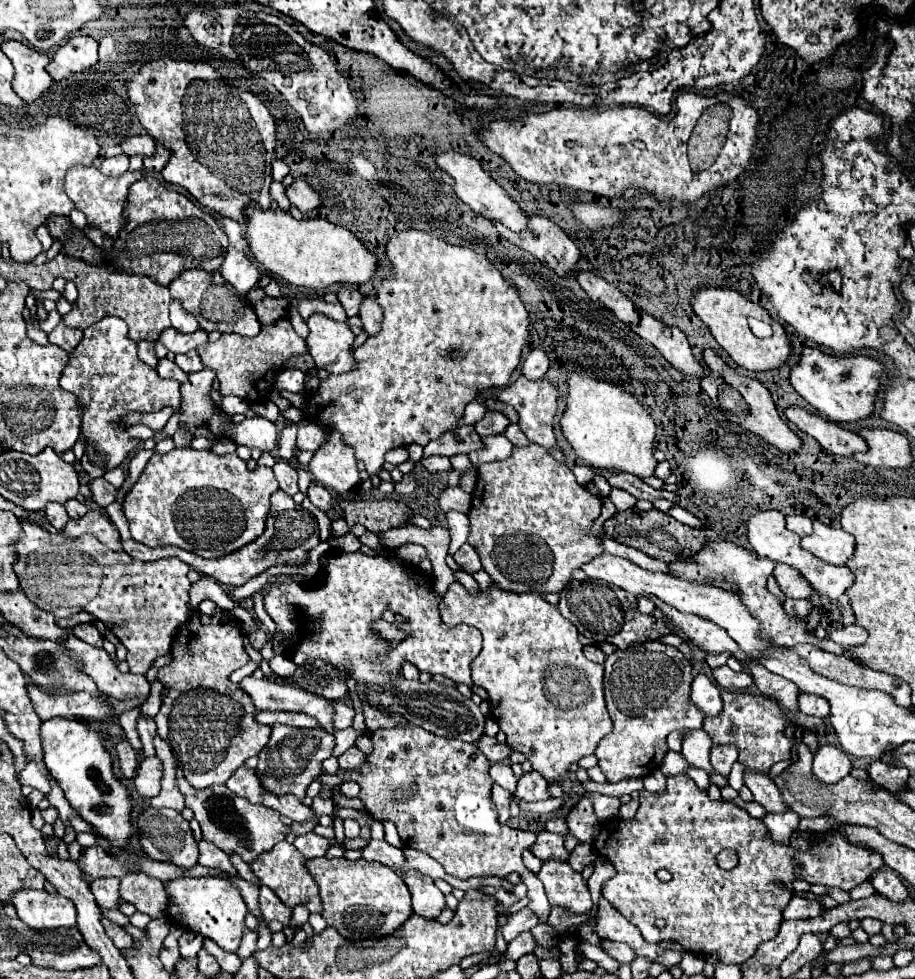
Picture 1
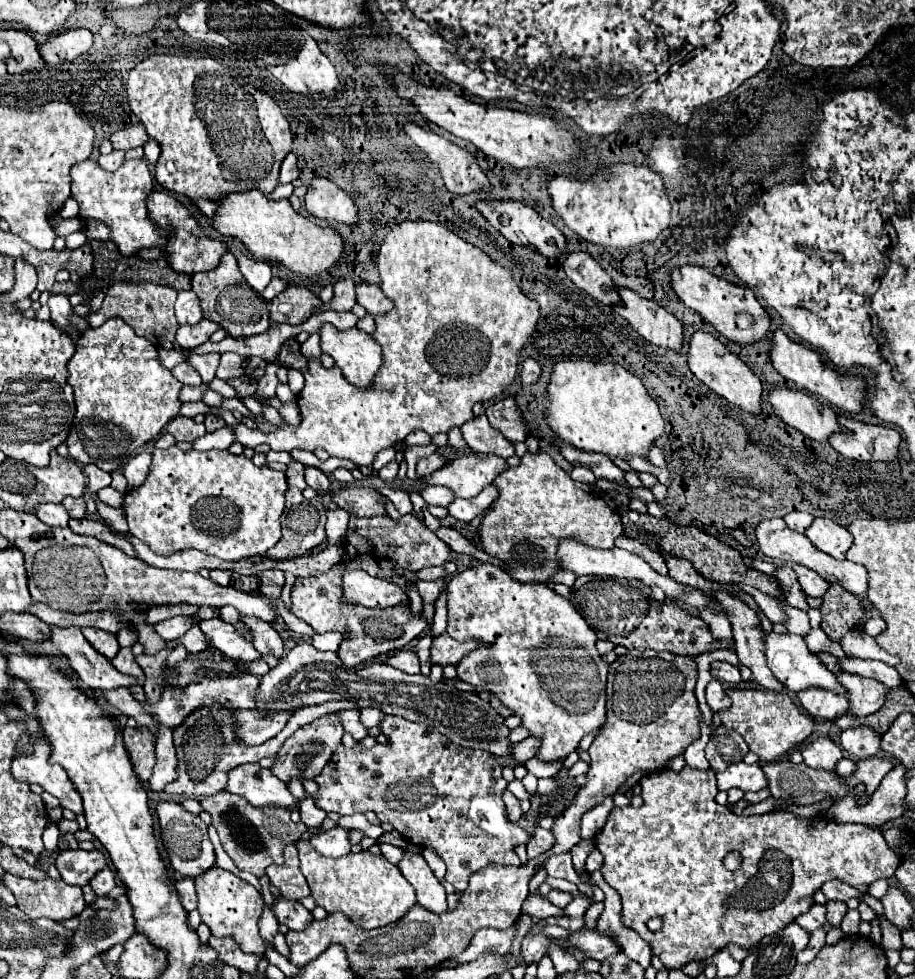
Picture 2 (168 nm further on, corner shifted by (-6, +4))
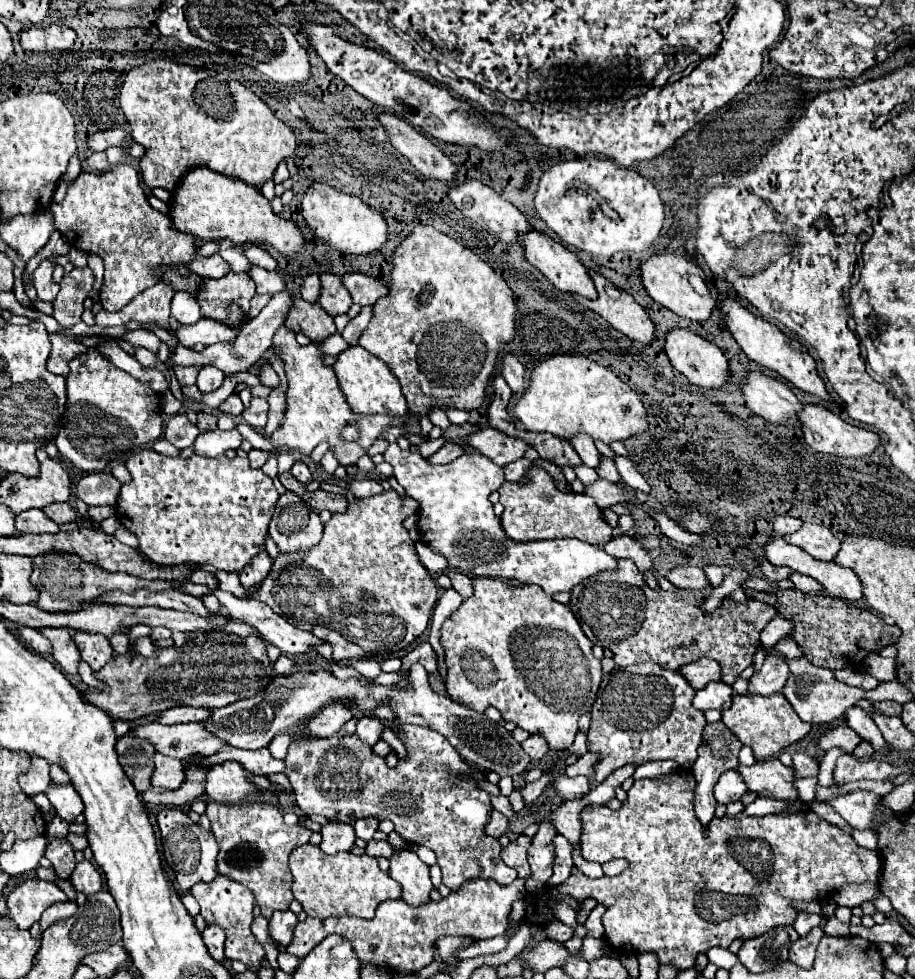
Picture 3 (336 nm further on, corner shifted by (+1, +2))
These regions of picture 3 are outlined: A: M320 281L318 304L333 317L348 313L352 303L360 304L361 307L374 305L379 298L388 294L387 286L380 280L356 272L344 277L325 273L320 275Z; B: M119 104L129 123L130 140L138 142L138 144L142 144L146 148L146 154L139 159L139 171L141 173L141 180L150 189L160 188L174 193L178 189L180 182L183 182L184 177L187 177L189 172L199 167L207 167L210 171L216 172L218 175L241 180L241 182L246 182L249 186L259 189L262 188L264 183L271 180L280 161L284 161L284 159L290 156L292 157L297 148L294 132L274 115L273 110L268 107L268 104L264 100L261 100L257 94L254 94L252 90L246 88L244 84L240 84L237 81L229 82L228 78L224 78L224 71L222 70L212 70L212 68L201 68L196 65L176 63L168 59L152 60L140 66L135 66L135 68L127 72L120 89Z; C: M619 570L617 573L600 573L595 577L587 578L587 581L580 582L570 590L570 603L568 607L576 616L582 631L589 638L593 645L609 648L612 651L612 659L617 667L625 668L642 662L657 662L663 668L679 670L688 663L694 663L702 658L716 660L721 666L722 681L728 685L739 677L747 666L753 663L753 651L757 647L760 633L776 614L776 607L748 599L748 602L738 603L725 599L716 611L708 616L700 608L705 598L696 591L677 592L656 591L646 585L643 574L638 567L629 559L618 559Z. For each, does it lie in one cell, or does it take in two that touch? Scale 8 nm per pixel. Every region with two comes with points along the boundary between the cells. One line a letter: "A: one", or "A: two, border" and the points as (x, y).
A: two, border (341, 277), (341, 284), (349, 293), (353, 302)
B: one
C: one

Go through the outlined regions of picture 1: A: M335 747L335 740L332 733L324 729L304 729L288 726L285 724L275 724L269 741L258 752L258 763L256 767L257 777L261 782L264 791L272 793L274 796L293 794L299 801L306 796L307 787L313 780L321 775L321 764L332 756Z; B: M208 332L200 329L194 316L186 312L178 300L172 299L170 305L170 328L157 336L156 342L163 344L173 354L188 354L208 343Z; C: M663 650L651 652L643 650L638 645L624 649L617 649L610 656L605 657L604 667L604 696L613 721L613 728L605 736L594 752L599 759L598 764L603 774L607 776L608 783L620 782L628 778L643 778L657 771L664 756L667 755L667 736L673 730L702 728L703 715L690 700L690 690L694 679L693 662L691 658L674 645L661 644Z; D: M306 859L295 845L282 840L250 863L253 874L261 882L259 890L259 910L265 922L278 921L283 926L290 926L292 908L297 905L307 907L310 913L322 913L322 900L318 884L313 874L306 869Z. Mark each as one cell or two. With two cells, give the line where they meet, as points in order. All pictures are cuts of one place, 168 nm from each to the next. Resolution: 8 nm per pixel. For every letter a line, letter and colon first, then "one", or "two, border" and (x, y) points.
A: one
B: two, border (170, 327), (174, 327), (181, 332), (191, 332), (199, 329)
C: one
D: two, border (262, 885), (267, 886), (291, 908)

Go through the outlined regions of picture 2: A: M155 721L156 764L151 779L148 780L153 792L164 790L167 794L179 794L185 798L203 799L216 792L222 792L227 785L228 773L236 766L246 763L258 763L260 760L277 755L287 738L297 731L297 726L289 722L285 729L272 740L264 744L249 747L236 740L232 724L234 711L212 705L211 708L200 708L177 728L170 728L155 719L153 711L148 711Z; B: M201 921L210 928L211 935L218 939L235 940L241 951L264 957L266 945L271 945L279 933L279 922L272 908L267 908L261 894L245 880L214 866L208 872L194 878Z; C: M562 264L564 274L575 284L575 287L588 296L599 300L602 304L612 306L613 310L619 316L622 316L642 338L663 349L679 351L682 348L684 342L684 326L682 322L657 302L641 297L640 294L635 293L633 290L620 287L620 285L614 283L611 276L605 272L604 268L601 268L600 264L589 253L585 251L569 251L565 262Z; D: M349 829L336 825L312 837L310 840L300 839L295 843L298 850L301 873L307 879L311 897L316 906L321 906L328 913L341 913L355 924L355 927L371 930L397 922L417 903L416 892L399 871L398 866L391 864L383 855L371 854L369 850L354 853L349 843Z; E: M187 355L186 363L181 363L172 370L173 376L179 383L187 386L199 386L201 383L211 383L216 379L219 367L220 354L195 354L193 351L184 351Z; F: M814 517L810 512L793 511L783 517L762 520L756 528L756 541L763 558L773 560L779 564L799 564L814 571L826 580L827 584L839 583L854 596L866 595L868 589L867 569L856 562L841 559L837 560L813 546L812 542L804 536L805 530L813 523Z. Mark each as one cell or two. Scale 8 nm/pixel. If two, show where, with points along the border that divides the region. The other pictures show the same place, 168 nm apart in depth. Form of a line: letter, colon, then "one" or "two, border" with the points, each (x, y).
A: two, border (174, 729), (172, 731), (172, 740), (177, 759), (177, 775), (164, 789)
B: two, border (264, 904), (256, 925), (260, 938), (266, 944)
C: two, border (617, 284), (615, 288), (620, 303), (612, 307)
D: two, border (310, 840), (310, 844), (324, 855), (338, 857), (352, 851)
E: two, border (186, 363), (200, 375), (202, 382)
F: two, border (782, 517), (782, 520), (789, 527), (803, 534)

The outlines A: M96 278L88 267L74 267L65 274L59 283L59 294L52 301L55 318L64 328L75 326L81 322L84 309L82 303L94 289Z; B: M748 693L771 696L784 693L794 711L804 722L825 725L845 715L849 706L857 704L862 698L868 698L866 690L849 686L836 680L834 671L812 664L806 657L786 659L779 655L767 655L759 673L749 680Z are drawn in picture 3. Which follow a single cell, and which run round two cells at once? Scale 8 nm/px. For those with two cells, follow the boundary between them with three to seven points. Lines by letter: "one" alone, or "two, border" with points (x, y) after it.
A: one
B: two, border (787, 659), (788, 677), (781, 690), (782, 692)

